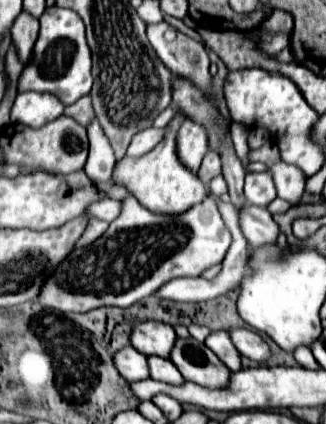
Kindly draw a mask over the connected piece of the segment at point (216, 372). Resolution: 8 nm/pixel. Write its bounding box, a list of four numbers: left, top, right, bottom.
[170,338,230,388]

